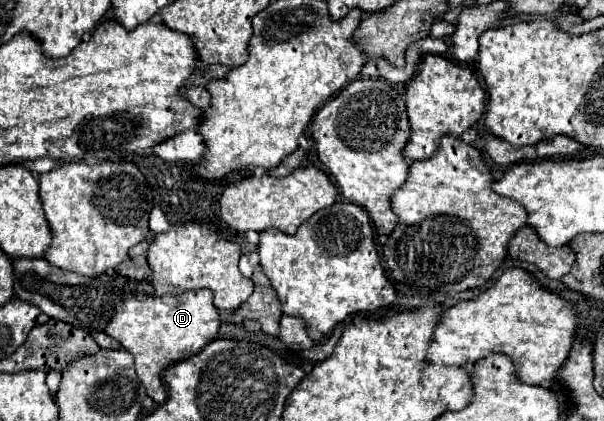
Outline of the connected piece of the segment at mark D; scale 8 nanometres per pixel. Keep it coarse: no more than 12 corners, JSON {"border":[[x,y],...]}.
{"border":[[211,289],[125,299],[105,333],[157,405],[221,329]]}

